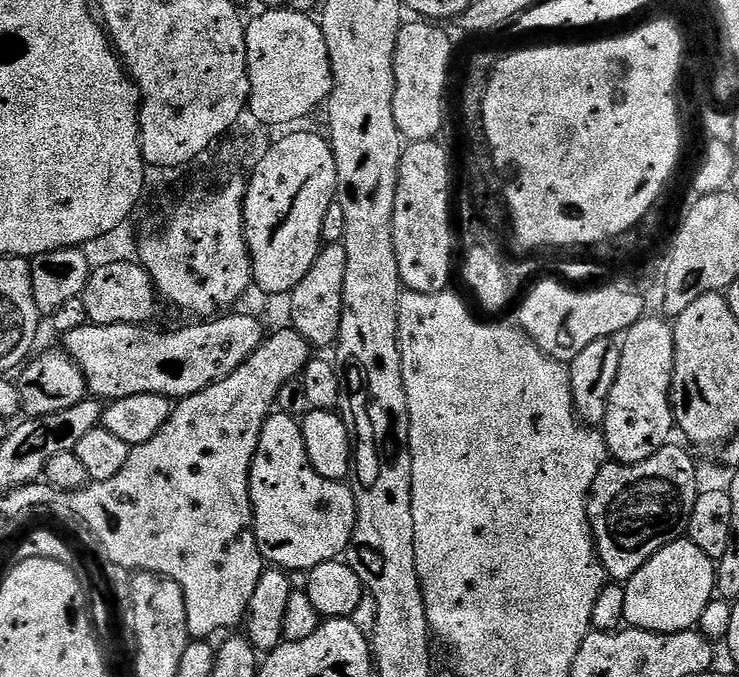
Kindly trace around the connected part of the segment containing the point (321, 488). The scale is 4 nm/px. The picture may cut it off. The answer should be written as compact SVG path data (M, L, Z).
M276 410L266 418L262 434L258 438L252 469L248 475L248 489L252 499L252 522L256 525L258 550L269 565L297 574L311 570L320 563L343 557L356 526L356 503L351 487L347 483L322 478L312 468L306 454L306 442L302 438L300 420Z

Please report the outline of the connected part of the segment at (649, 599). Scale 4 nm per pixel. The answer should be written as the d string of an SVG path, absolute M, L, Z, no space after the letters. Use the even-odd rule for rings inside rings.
M681 538L670 542L658 554L654 554L623 585L624 588L624 624L630 628L640 628L643 632L686 632L697 627L702 612L717 595L716 591L717 565L694 542Z

